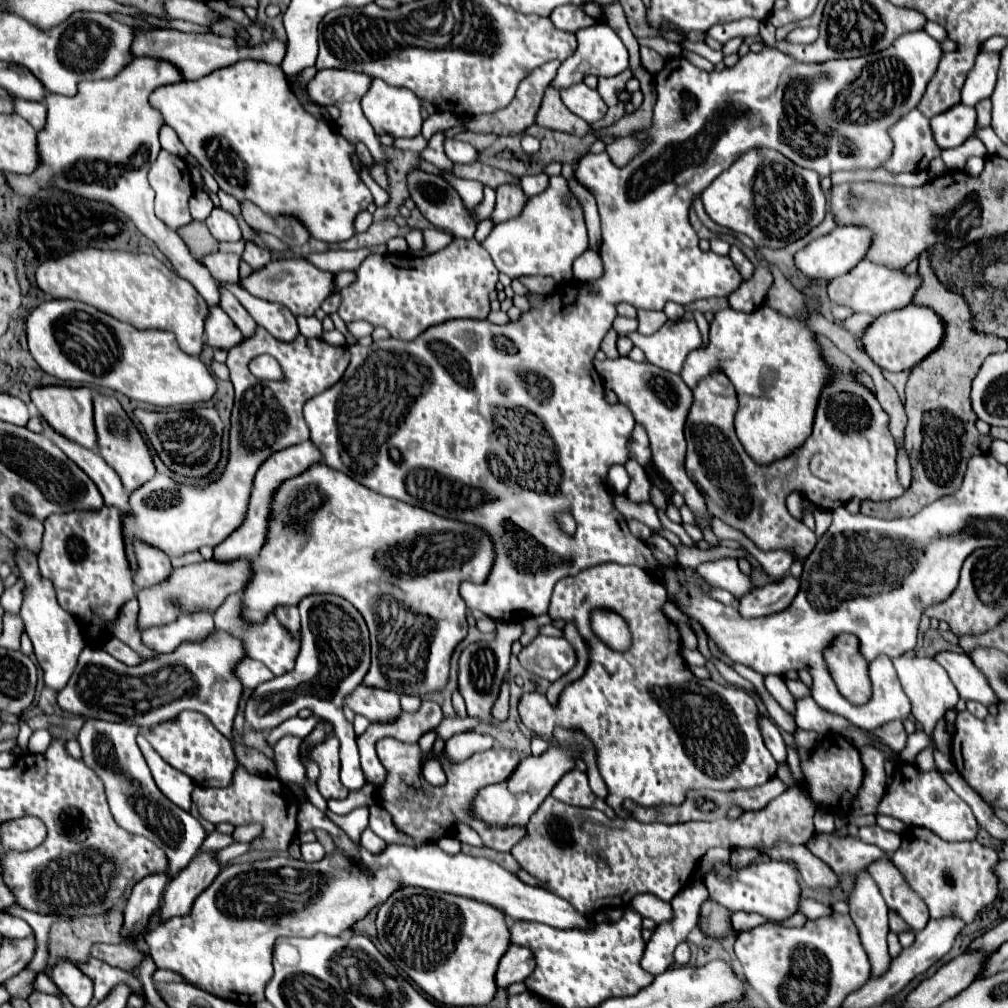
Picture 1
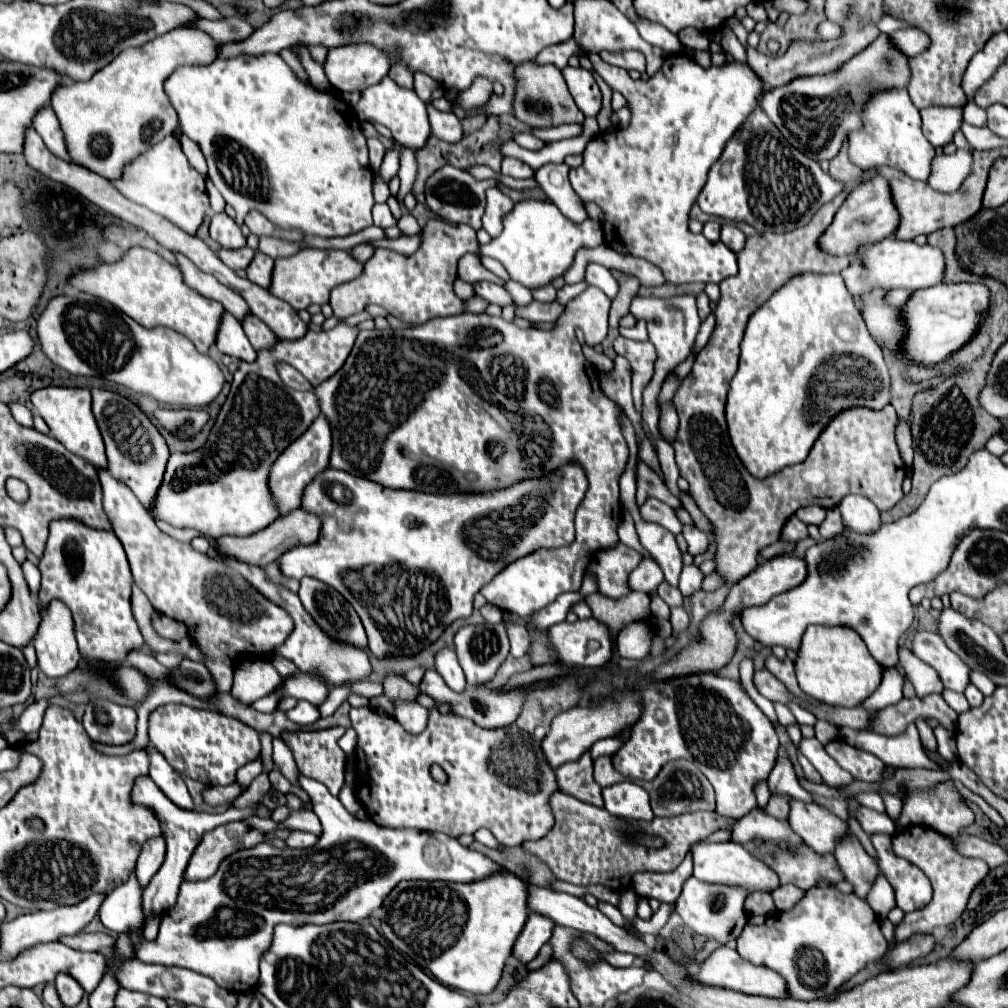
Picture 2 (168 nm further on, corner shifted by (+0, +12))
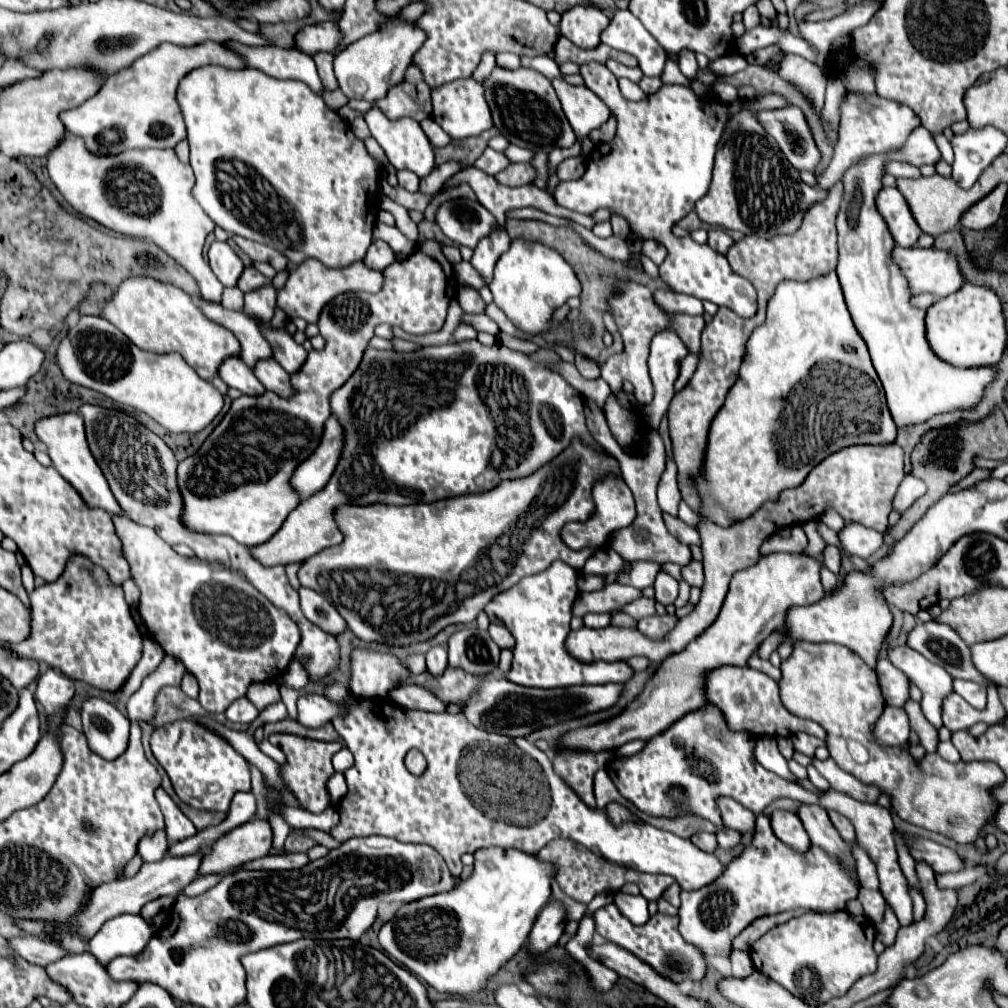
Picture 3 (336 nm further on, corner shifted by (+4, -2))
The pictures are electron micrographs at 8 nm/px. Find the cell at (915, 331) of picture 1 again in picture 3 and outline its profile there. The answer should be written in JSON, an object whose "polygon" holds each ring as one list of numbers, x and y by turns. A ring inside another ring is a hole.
{"polygon":[[965,282,961,290,937,300,927,310,927,340,939,358,955,366,993,366,1005,356,1007,328,999,296,989,286]]}

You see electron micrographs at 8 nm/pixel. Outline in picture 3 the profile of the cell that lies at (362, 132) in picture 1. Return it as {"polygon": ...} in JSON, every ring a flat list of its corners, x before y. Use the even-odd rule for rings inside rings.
{"polygon":[[391,18,383,26,379,26,377,32,367,34,353,42,347,50,339,52,335,56,335,76,339,82,339,88,345,92,345,96,351,98,351,84,353,84,353,98,363,98,369,102,375,102,387,94,387,90,403,80,403,74,407,66,413,60,413,54,419,50,419,46,427,40,427,34,415,26,415,22,407,22,403,18]]}

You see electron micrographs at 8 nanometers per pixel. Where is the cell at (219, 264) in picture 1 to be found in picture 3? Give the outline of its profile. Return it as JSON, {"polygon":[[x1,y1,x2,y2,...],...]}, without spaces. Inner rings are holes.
{"polygon":[[253,266,245,268,243,276,239,278,239,290,243,292,253,292,253,290,259,290,263,286,267,286,271,280,267,276,263,276,261,272,257,272]]}

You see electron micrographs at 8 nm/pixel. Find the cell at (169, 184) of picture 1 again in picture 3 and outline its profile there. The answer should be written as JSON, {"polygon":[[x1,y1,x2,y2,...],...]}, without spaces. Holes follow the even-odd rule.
{"polygon":[[69,136,47,160,53,184,79,214,125,236,151,238,197,280,203,300,221,302,223,286,201,256,205,238,215,224,191,198,193,170,177,158,173,148,125,150,117,156,97,156,85,148,81,138]]}

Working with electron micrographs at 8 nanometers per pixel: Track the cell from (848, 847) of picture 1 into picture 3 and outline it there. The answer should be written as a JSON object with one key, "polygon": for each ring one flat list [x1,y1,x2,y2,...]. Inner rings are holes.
{"polygon":[[775,810,769,818,771,818,771,828,781,842,785,842,787,846,799,852,809,848,807,832,803,830,803,824,799,822,797,814,787,812,787,810]]}

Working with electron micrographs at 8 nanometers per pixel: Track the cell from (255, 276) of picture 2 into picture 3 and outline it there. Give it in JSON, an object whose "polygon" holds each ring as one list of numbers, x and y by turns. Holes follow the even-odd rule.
{"polygon":[[265,286,263,290,245,294,245,308,243,312,249,318,255,318,259,322,269,322,275,312,275,290,273,286]]}

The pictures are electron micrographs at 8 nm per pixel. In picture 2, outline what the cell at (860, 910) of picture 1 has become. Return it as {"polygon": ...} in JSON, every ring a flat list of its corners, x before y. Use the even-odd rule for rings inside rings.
{"polygon":[[849,836,841,840,835,848,835,860,845,876,845,880,853,886,855,896,867,902,867,894,879,876,879,868,875,860,863,850,859,840,855,836]]}

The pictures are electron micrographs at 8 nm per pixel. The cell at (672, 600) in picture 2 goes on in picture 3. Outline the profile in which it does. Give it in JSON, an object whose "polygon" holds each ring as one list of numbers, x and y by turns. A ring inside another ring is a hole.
{"polygon":[[661,570,657,574,657,580,655,580,653,588,655,588,655,600,659,600,661,604,667,606,667,604,673,604,675,602,679,584,677,584,677,580,673,576,669,576,665,570]]}

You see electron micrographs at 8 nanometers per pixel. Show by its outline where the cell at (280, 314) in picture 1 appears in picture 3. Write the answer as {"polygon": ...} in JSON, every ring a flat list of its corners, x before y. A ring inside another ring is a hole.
{"polygon":[[263,326,263,334,267,334,271,348,273,348,273,358,283,366,283,370,289,376,297,374,307,360,305,348,299,346,287,330,271,330,271,328]]}

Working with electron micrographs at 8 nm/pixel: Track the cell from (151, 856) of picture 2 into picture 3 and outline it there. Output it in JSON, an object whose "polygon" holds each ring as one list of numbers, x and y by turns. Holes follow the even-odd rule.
{"polygon":[[157,830,153,834,145,834,139,840,137,852,143,856,143,862,155,862,167,854,167,846,169,842,165,836,165,830]]}

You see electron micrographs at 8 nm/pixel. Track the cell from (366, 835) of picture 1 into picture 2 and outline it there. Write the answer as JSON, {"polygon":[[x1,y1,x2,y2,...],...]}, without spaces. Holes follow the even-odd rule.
{"polygon":[[345,786,345,788,341,790,339,800,343,802,343,806,345,806,351,814,357,814,357,812,361,810,361,804,359,804,359,800,357,800,357,796,355,796,355,790,349,788,349,786]]}

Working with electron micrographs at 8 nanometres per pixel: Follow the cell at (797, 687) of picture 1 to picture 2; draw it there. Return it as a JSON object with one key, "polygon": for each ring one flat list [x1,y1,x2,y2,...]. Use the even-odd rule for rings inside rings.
{"polygon":[[809,626,803,634,799,656,795,660,797,682,809,696,831,706,853,708,871,696,881,682,881,664,871,656,865,642,847,626]]}

